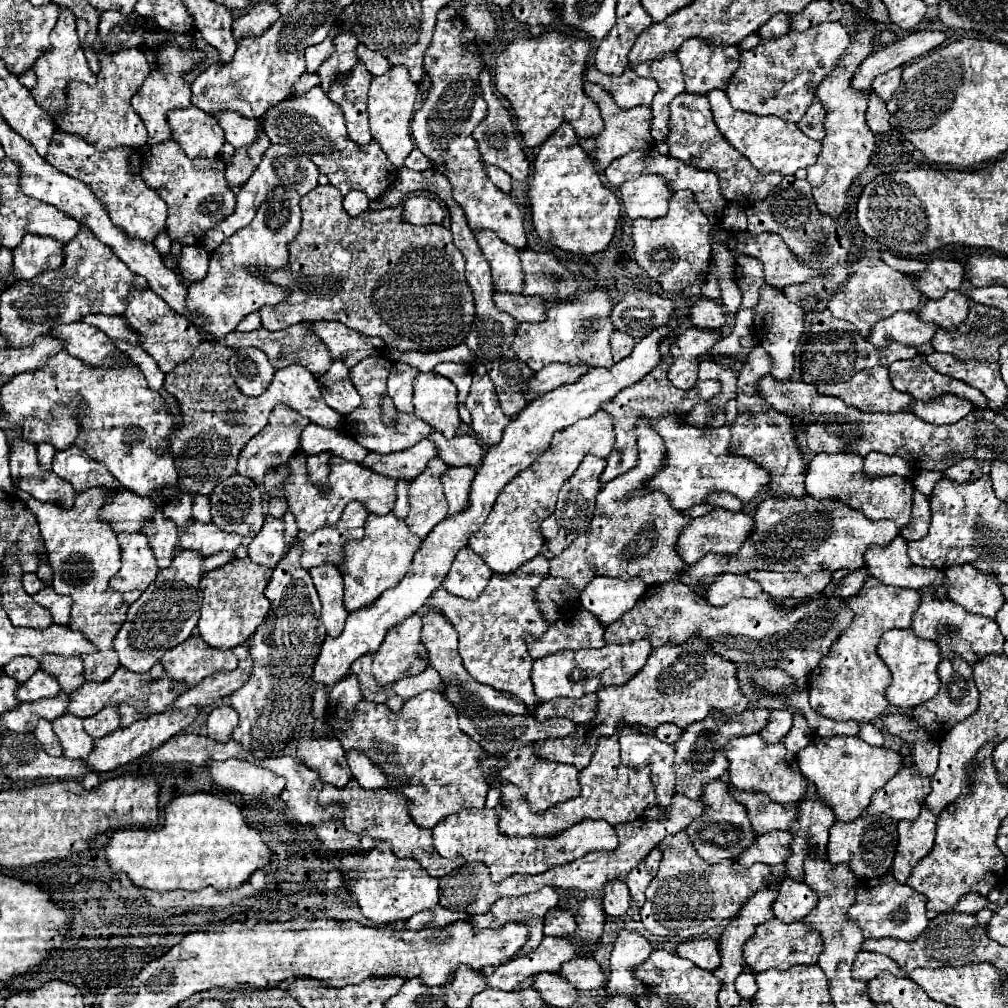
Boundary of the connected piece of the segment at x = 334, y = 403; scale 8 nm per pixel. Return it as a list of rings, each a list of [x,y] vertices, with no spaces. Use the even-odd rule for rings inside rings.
[[[332,361],[332,367],[318,377],[318,387],[328,407],[342,415],[352,413],[362,403],[356,387],[350,381],[350,371],[344,361]]]

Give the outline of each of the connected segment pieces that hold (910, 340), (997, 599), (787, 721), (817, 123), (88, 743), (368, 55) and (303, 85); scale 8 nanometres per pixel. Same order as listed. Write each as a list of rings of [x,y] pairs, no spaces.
[[[900,311],[880,323],[872,329],[872,335],[868,341],[876,347],[886,347],[892,341],[908,343],[908,345],[922,345],[934,337],[938,327],[934,323],[926,323],[918,317],[916,311]]]
[[[970,563],[946,569],[946,591],[950,601],[984,617],[996,617],[1004,605],[1002,585],[996,575],[982,573]]]
[[[776,709],[772,713],[772,719],[768,721],[768,727],[764,727],[764,731],[760,731],[760,735],[764,737],[764,741],[776,743],[786,737],[790,727],[792,727],[792,713],[788,709]]]
[[[814,101],[814,103],[810,105],[810,109],[806,111],[806,115],[800,119],[798,127],[800,127],[808,137],[812,137],[812,139],[816,139],[816,141],[822,141],[822,139],[824,139],[824,133],[826,133],[826,129],[824,129],[824,117],[826,117],[824,105],[822,105],[820,101]]]
[[[70,713],[52,721],[52,727],[62,741],[62,749],[68,759],[86,759],[94,749],[96,739],[84,731],[82,723],[84,719]]]
[[[362,43],[358,45],[356,53],[358,53],[358,61],[362,61],[372,75],[382,75],[382,73],[388,71],[388,67],[390,67],[390,63],[388,63],[386,57],[382,57],[382,55],[376,53],[376,51],[370,51],[370,49],[368,49],[366,45],[362,45]]]
[[[306,73],[304,77],[300,77],[300,83],[296,83],[296,87],[294,87],[292,95],[300,95],[300,93],[304,93],[304,91],[308,91],[308,89],[316,87],[316,85],[318,85],[318,75]]]

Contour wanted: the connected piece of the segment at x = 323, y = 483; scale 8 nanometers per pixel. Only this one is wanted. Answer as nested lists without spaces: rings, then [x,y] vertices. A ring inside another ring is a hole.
[[[318,453],[318,455],[310,455],[306,469],[308,469],[308,481],[314,483],[316,487],[328,487],[328,473],[330,473],[330,459],[334,455],[332,453]]]

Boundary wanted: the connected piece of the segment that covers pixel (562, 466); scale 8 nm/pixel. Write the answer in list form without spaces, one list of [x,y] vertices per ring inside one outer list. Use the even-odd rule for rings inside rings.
[[[596,411],[592,417],[580,419],[576,421],[576,425],[554,433],[548,451],[544,451],[544,455],[540,455],[540,459],[536,459],[532,467],[520,471],[520,475],[516,475],[516,479],[512,479],[512,483],[504,487],[488,519],[484,521],[480,531],[476,531],[470,537],[468,543],[494,573],[512,573],[542,551],[544,547],[544,537],[540,533],[542,519],[554,513],[556,497],[564,479],[568,479],[568,475],[576,471],[584,455],[592,453],[608,457],[614,445],[612,423],[614,423],[612,415],[608,415],[606,411]]]

